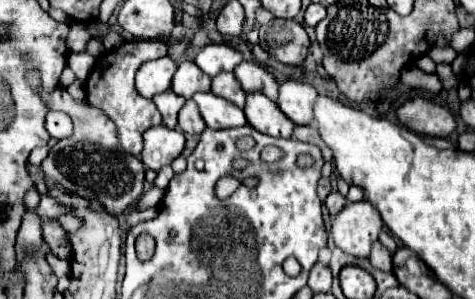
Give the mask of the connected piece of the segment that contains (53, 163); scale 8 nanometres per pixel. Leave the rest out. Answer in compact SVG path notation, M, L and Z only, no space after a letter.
M35 69L27 73L27 81L47 103L49 111L65 111L75 127L73 135L57 141L57 145L51 147L49 157L41 163L45 177L61 185L67 193L77 193L83 199L99 201L109 215L117 217L127 213L129 207L135 205L143 193L145 173L143 173L143 163L137 157L127 155L119 149L115 123L101 109L91 107L85 101L75 101L63 87L55 87L51 93L43 91L41 79Z

